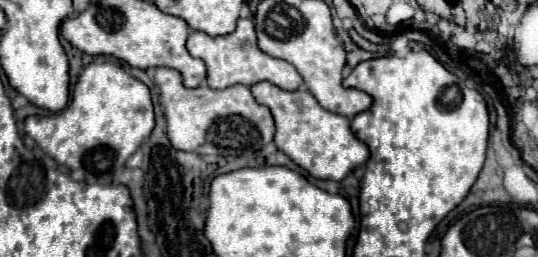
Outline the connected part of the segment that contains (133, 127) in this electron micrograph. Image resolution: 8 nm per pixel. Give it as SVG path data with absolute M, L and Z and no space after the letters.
M91 63L83 69L73 87L71 103L63 111L25 119L25 133L37 147L69 171L83 169L91 177L103 177L123 169L125 161L149 137L153 127L155 119L149 89L121 67L109 63Z

